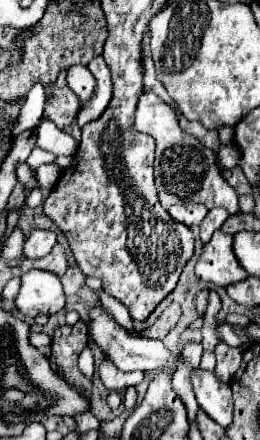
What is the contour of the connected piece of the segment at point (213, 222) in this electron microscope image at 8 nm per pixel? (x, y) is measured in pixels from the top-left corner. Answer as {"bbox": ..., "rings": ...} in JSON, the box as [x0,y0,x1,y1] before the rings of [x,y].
{"bbox":[201,209,229,243],"rings":[[[211,209],[201,223],[201,241],[207,243],[211,239],[211,235],[225,223],[227,217],[229,217],[229,213],[225,209]]]}

